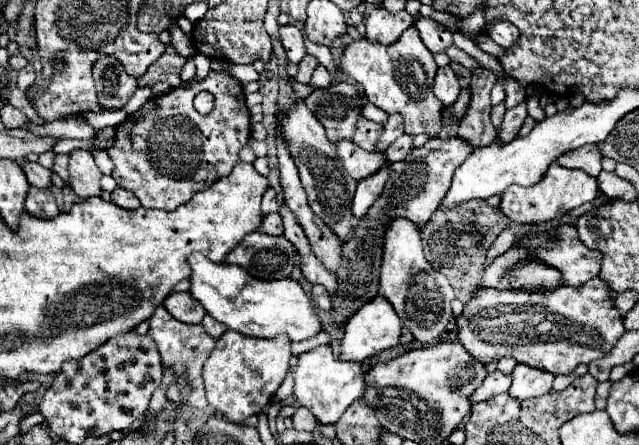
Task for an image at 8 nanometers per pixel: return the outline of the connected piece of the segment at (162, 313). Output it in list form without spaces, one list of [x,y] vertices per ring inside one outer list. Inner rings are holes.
[[[162,305],[156,307],[154,315],[148,319],[150,323],[150,331],[148,335],[158,343],[158,351],[162,355],[162,363],[164,367],[174,367],[176,375],[180,375],[182,371],[188,371],[190,375],[190,385],[192,385],[192,395],[188,397],[188,403],[196,409],[206,409],[208,401],[204,397],[204,381],[202,381],[202,365],[208,359],[208,355],[212,353],[216,339],[212,335],[206,333],[206,329],[202,325],[188,325],[182,323],[178,319],[174,319]]]

